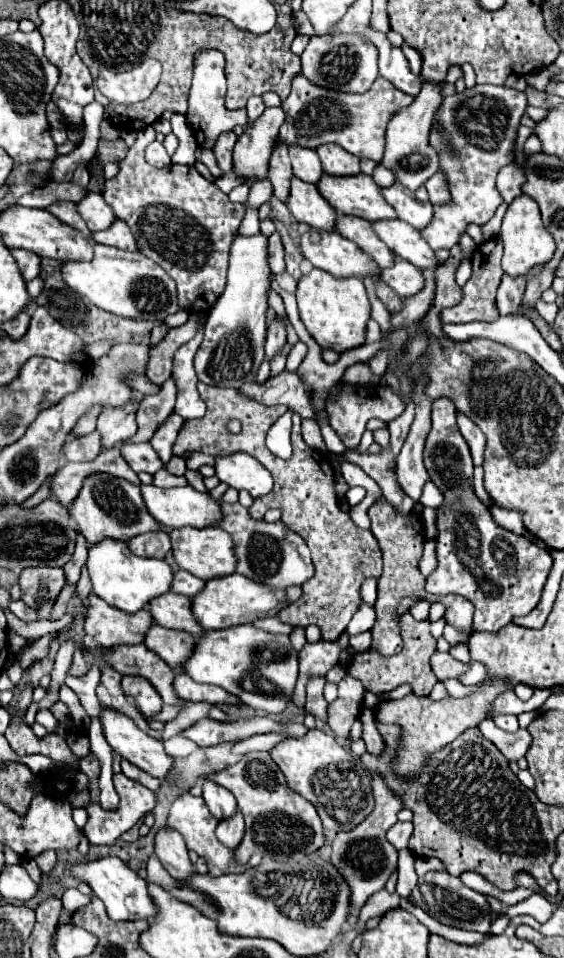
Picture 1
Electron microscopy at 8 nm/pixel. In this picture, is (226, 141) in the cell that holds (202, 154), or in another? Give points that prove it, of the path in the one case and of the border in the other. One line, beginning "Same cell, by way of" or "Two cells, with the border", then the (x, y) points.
Two cells, with the border (212, 150), (214, 152), (218, 167), (220, 168), (220, 171), (222, 171), (223, 174)

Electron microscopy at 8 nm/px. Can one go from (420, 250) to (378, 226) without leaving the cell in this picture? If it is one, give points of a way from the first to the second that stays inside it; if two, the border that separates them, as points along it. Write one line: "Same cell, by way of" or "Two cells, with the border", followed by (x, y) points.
Same cell, by way of (415, 250)

